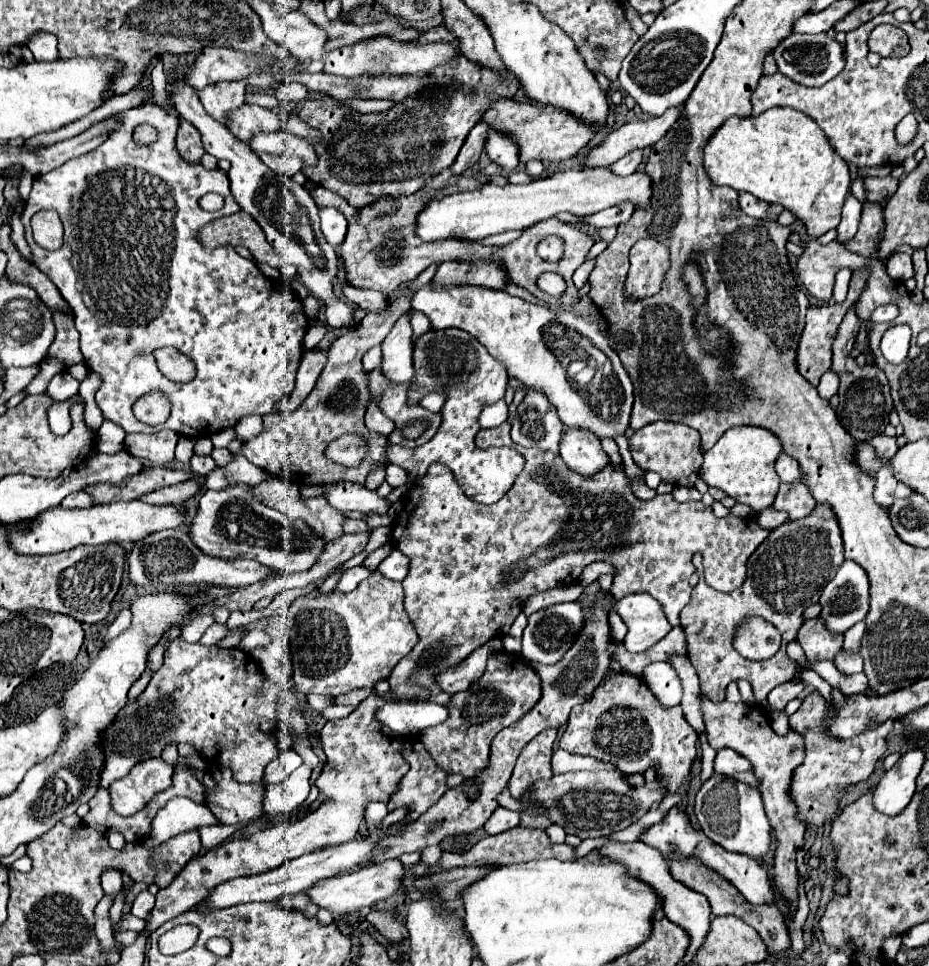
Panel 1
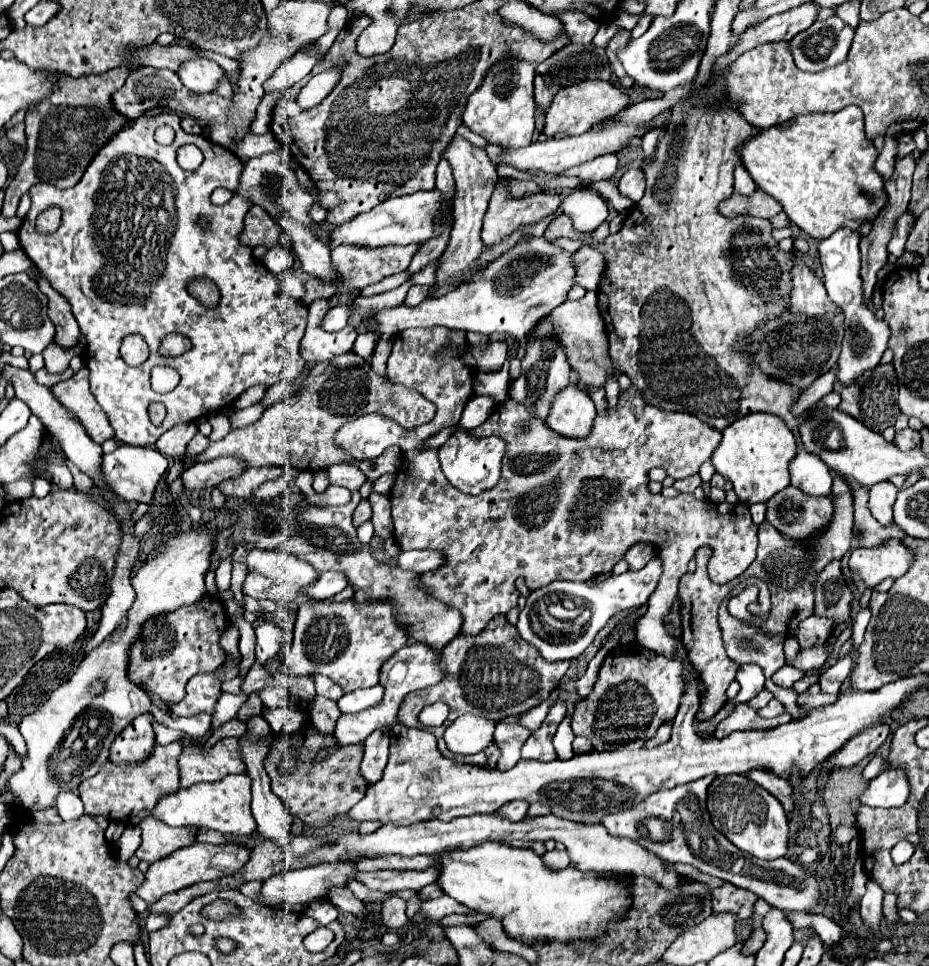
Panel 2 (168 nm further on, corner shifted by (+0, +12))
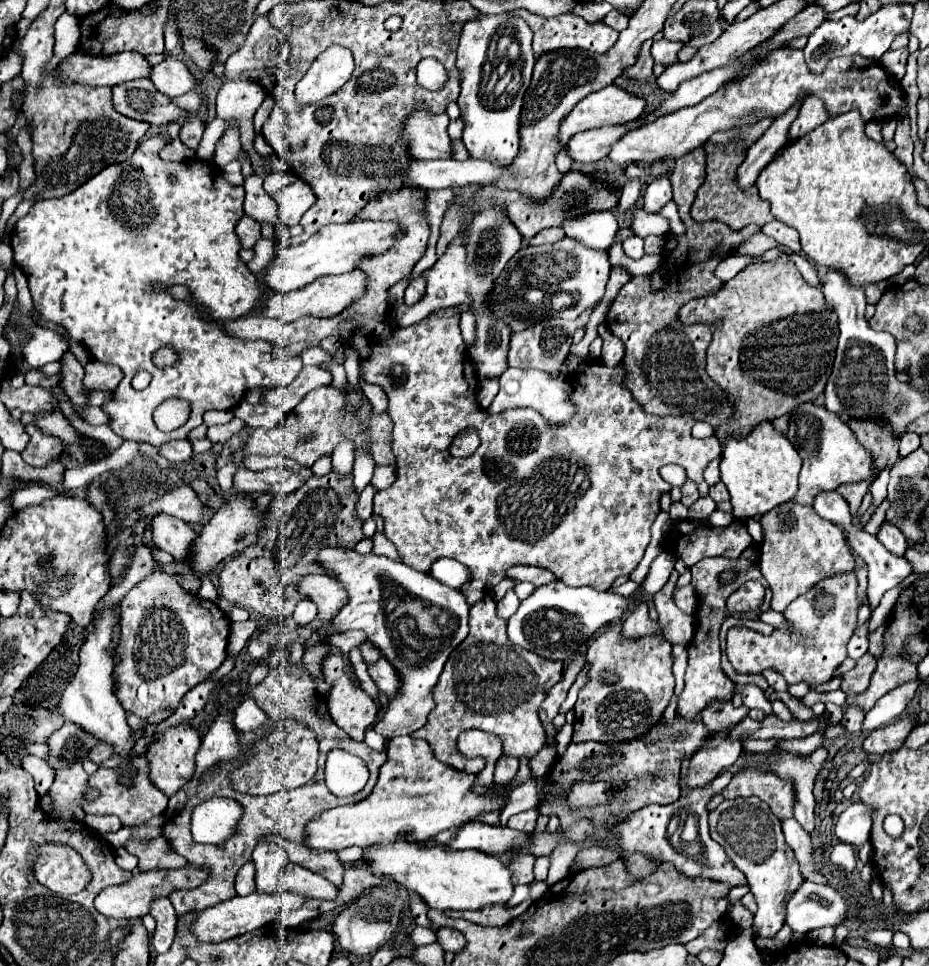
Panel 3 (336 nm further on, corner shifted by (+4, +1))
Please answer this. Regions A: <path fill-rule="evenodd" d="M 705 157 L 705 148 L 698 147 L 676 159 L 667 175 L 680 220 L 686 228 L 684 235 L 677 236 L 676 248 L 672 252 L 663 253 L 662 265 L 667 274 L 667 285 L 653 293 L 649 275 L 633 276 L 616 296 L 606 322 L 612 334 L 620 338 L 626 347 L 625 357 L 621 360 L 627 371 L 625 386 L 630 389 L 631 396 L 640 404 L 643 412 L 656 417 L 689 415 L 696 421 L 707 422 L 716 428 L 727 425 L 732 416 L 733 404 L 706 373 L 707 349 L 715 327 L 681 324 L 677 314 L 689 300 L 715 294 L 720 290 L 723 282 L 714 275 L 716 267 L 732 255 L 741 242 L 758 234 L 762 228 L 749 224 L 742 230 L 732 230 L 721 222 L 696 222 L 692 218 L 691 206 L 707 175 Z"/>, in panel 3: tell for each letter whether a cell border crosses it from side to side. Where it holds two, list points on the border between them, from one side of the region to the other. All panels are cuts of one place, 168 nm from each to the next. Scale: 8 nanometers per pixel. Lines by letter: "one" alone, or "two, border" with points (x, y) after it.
A: one

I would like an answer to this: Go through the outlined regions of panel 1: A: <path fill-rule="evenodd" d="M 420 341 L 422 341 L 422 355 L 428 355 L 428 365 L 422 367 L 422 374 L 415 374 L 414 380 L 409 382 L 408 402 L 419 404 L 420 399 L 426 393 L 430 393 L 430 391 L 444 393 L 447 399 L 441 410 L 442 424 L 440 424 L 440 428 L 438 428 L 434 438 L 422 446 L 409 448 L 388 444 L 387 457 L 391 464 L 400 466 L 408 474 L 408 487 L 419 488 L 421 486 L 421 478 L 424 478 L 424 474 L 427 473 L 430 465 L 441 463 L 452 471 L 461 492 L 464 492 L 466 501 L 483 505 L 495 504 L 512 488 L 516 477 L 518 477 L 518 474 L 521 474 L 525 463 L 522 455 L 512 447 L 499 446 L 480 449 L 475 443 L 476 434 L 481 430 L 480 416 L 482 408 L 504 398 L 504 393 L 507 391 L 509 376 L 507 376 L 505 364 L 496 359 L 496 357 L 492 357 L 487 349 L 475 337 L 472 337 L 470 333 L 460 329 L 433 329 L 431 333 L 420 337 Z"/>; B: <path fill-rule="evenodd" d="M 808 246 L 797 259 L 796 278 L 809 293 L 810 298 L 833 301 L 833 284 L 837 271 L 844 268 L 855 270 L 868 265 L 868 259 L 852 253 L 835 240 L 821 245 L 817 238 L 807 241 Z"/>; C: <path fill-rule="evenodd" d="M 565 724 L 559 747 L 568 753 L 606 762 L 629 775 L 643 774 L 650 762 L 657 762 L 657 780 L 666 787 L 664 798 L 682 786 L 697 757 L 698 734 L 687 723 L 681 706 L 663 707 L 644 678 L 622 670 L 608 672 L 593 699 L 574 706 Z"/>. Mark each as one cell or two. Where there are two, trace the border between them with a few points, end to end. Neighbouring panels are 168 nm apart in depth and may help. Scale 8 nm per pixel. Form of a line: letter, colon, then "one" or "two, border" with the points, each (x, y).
A: one
B: one
C: one

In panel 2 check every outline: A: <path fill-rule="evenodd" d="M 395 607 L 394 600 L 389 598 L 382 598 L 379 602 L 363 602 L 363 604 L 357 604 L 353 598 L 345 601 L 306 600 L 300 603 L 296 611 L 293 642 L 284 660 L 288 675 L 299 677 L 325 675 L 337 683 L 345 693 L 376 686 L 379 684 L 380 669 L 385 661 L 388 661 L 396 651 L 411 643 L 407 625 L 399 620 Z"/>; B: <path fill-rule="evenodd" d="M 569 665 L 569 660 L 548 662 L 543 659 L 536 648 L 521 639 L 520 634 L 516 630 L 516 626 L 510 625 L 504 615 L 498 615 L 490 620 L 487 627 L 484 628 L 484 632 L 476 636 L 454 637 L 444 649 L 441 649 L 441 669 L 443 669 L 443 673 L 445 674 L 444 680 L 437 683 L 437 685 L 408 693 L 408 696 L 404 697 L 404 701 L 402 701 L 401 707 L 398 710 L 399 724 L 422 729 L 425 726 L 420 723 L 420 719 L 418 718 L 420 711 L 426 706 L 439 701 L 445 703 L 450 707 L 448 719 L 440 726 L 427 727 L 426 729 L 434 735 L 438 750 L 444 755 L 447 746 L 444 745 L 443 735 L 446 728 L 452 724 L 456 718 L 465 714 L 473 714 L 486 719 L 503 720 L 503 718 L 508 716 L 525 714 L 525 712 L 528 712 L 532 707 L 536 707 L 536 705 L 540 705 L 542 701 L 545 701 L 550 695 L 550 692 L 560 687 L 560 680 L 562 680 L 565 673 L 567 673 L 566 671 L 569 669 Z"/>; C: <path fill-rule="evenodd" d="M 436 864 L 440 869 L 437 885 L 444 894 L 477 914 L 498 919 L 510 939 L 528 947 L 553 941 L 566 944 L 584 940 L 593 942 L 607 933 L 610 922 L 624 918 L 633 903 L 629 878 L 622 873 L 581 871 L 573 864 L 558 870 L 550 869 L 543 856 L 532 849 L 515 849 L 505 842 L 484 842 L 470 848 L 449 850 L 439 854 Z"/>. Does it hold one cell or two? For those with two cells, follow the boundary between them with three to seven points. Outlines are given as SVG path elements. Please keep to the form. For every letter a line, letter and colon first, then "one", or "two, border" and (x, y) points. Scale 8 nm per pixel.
A: one
B: one
C: one

